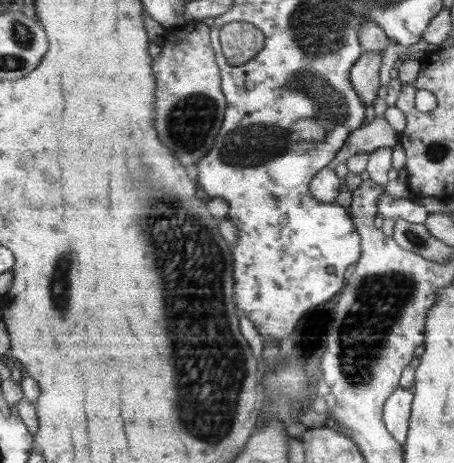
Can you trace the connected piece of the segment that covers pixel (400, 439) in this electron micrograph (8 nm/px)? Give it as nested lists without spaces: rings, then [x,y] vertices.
[[[398,385],[383,405],[382,420],[392,438],[401,445],[407,439],[413,398],[412,388],[406,389]]]

